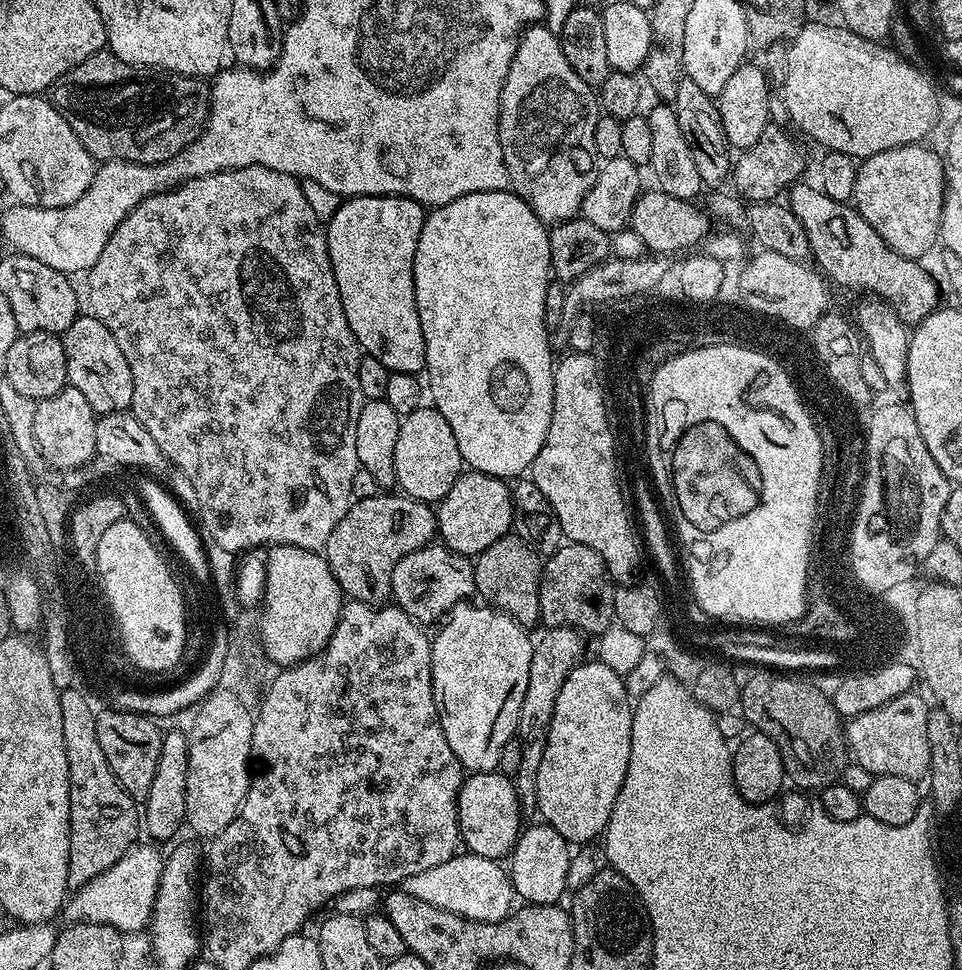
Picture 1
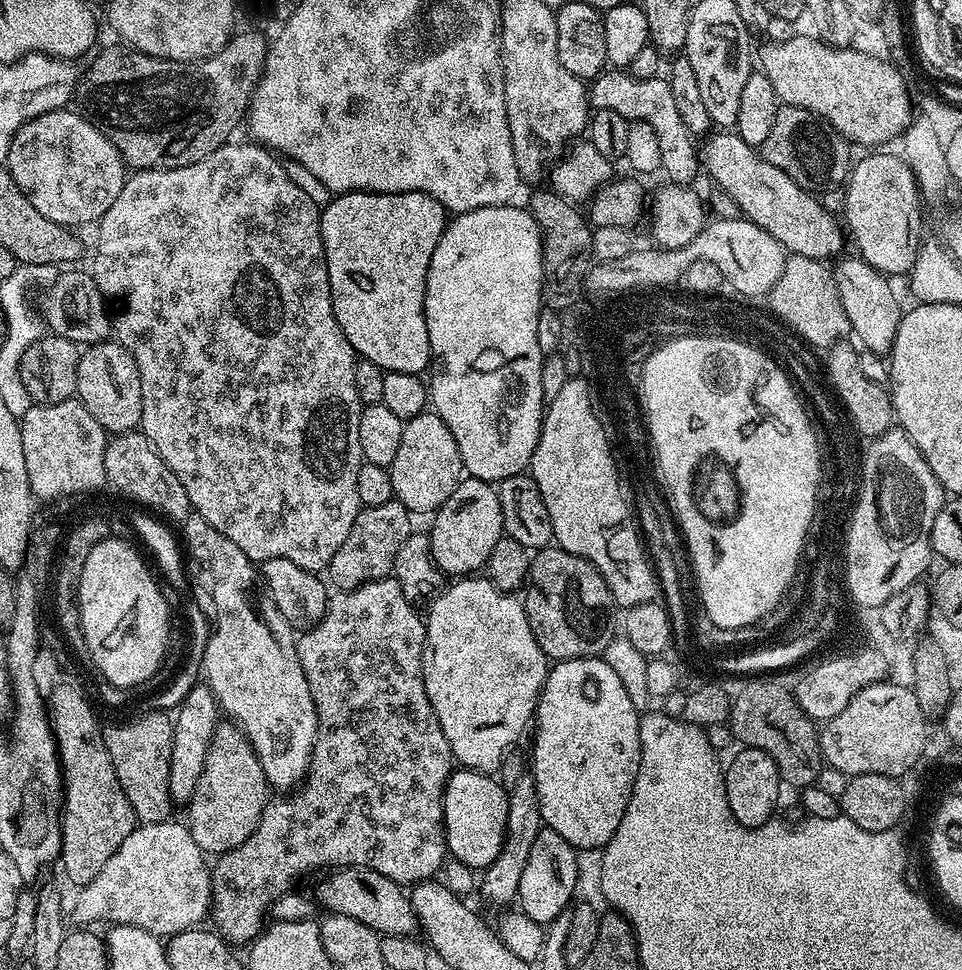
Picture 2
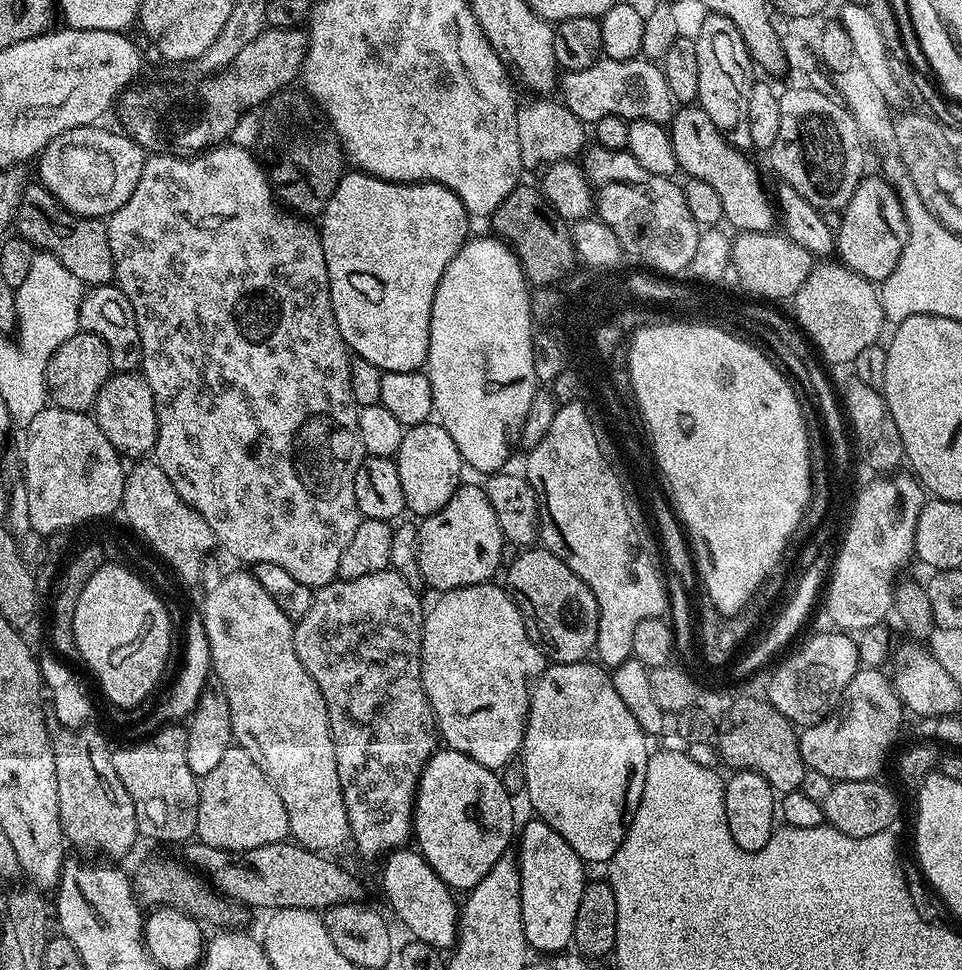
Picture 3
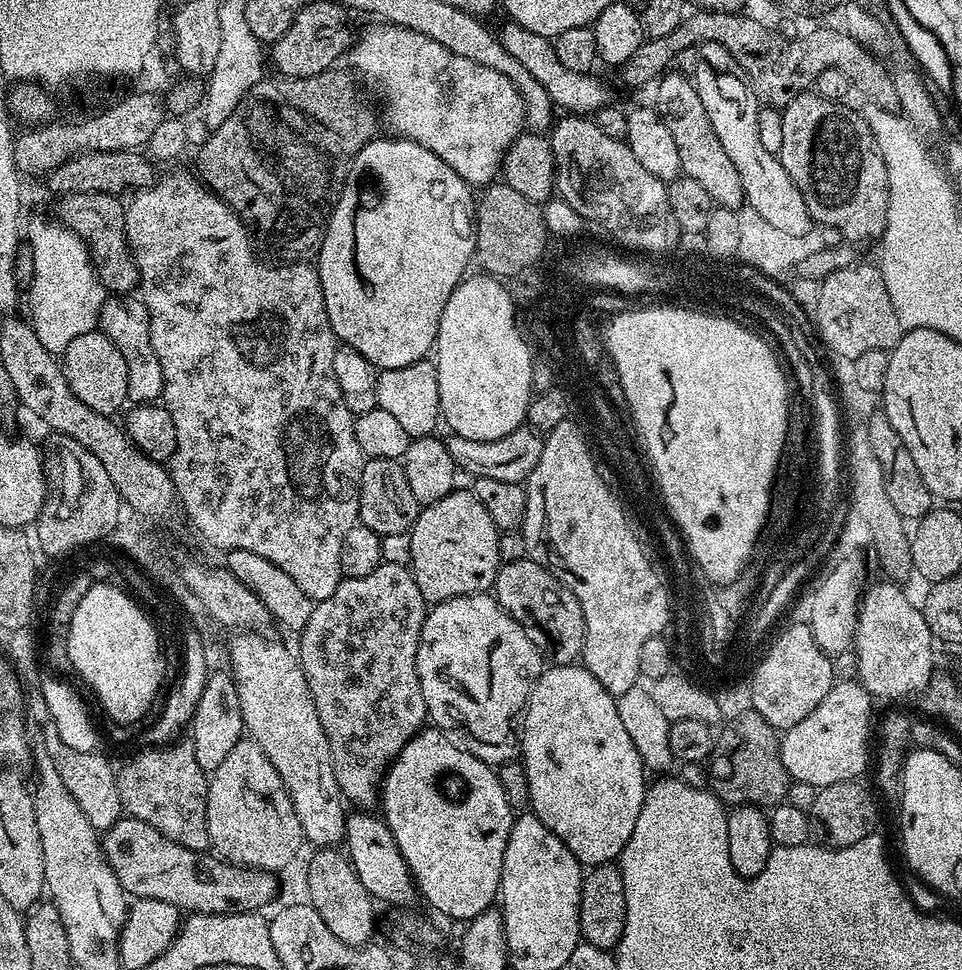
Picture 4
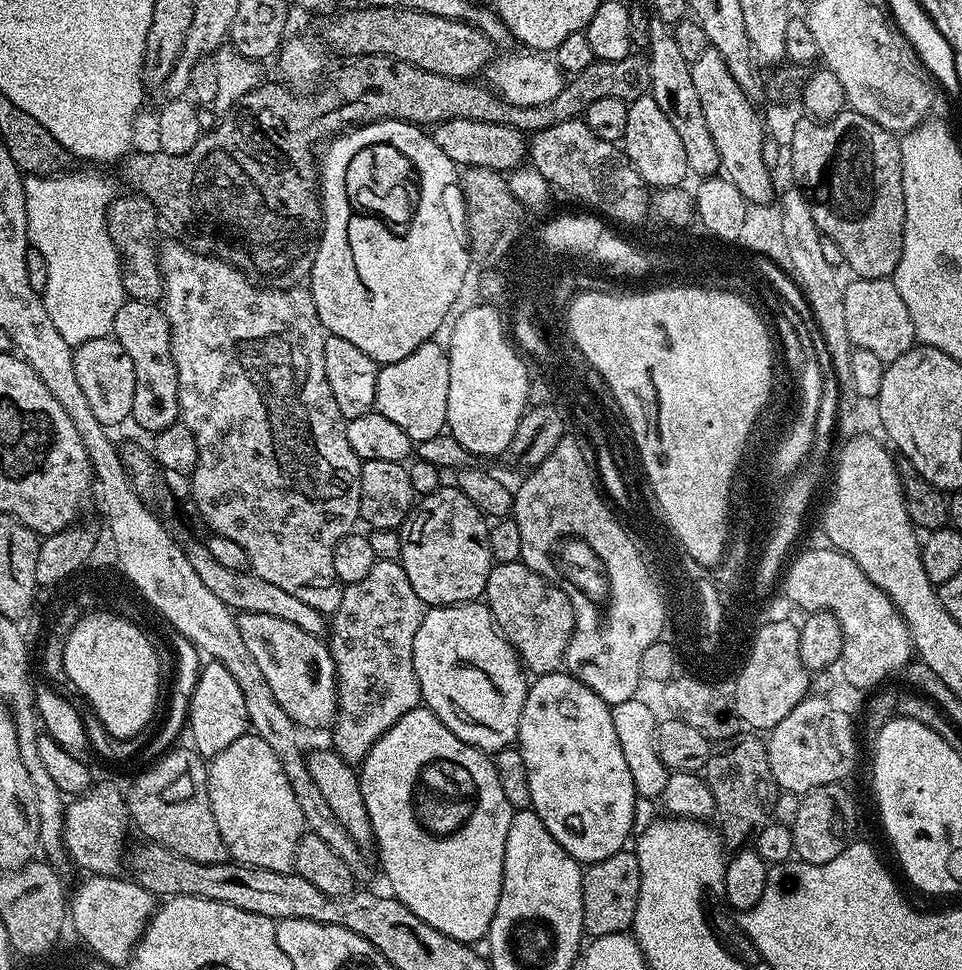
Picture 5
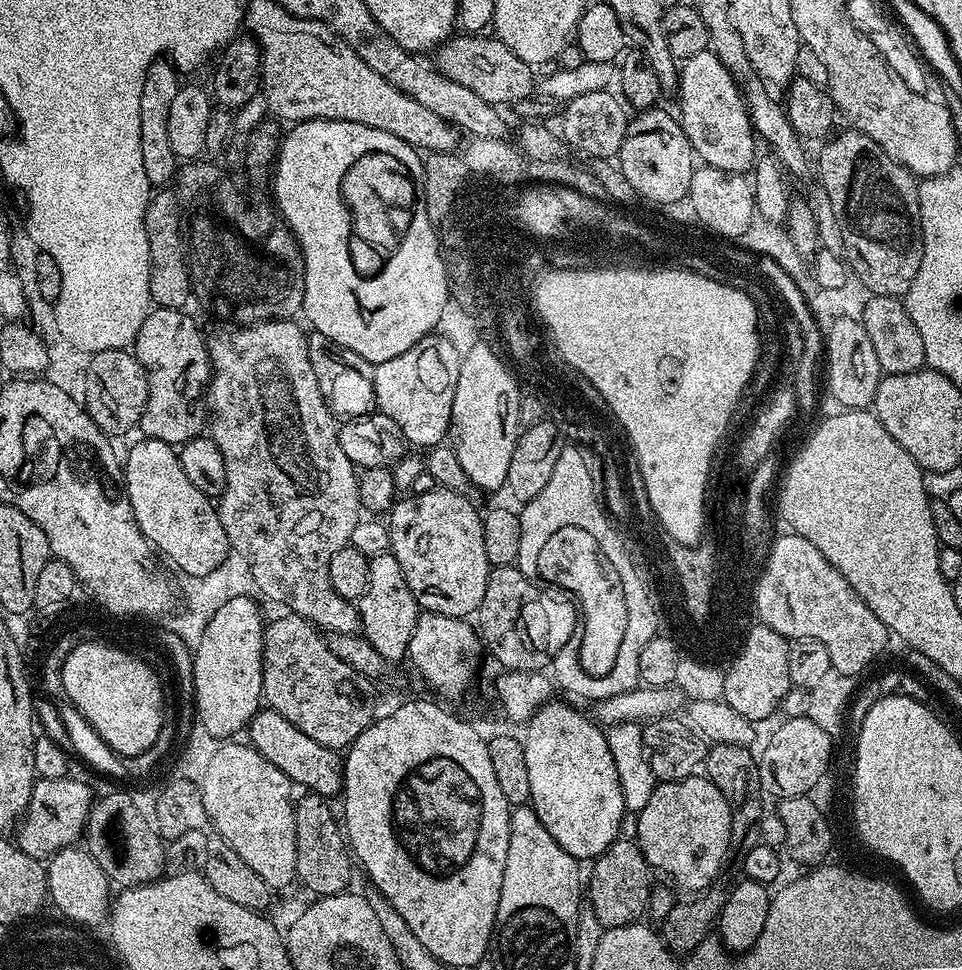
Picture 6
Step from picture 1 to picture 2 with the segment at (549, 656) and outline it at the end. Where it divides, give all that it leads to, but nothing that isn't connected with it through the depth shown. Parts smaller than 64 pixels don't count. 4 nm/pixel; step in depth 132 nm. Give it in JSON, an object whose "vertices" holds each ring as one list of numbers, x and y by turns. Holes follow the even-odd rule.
{"vertices":[[525,774,522,778,518,778,518,782,514,782,514,786,507,789,508,793,508,809,506,810,506,834,502,846,498,850,498,858,494,858,494,862,490,862,490,866,483,869,480,880,480,892,492,904,508,904,517,899,520,894,520,883,522,882,522,870,526,870,526,861,530,858,530,850,534,846,534,838,538,838,540,829,545,827,544,819,540,813,538,806,538,790,536,783,531,774]]}

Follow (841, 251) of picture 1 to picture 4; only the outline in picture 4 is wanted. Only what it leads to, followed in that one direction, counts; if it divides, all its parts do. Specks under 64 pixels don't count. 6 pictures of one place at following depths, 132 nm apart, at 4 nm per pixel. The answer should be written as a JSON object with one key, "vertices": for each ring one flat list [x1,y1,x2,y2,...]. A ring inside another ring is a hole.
{"vertices":[[668,70,659,77,655,88,654,107,678,145,678,159,682,162,685,175,694,178,710,194,713,205,739,209,744,204,744,191,738,170,734,170,726,150,722,150,722,142,718,142,718,134,714,134,714,126,710,126,710,118,706,118,693,77,679,70]]}

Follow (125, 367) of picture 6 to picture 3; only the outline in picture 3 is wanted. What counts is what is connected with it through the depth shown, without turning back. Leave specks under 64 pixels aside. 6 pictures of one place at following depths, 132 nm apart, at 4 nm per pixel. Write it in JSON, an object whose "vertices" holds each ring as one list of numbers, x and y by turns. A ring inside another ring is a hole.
{"vertices":[[83,330,76,332,50,358,48,368,44,371,44,382,48,389,51,403,57,408,88,412,95,405,98,394,104,383,114,372,112,351,98,338,98,334,90,334]]}

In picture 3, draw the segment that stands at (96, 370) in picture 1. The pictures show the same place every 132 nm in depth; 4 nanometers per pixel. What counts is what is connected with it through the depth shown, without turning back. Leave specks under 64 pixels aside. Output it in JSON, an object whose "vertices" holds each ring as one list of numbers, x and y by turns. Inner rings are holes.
{"vertices":[[120,370,109,376,96,399,94,419,98,422,102,434,110,438,110,442,121,457,144,458,147,457,144,456,147,452,149,455,156,447,158,418,154,406,154,394,139,371]]}

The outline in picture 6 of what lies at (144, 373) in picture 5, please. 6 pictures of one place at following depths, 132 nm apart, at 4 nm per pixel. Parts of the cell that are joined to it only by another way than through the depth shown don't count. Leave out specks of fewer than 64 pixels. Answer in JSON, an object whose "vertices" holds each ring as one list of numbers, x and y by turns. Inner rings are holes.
{"vertices":[[153,307,142,322,142,328,138,330,134,345,134,355,144,367,148,383,148,397,138,425,139,431,144,431,143,435,149,440,166,442,173,446,190,442,201,435,206,428,206,408,202,403,202,397,212,375,212,363,208,360,205,333,200,333,199,326,187,316,188,314,179,308]]}

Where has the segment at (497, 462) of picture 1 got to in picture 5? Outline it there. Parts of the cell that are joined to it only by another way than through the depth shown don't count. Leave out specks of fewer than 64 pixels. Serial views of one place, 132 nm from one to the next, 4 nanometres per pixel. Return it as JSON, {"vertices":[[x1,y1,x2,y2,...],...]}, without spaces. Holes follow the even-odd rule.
{"vertices":[[487,302,478,304,477,308,468,308,457,318,456,325,452,328,452,337,446,340,446,351,448,353,448,361,450,362,450,398,446,402,446,414,448,415,446,428,450,435,474,458,476,456,500,456,503,452,505,455,511,449,514,430,518,430,518,422,522,418,524,409,528,407,528,386,530,383,528,368,520,361,520,358,522,359,521,353,514,347,513,341,506,331,506,324,504,328,503,322,500,321,500,318,502,318,501,313]]}

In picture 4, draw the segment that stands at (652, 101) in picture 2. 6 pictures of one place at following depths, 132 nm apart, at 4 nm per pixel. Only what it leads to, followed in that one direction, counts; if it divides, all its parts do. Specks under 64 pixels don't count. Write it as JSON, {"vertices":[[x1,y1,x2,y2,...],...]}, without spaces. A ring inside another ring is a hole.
{"vertices":[[509,20,504,24,498,30,498,39,502,46,530,70,530,75,546,90,557,109,565,108,563,111,568,114,594,114,599,108,609,107,606,81,599,80,596,74,585,74,562,66,562,62,558,62,556,57,555,43,549,37,534,34,522,25]]}

